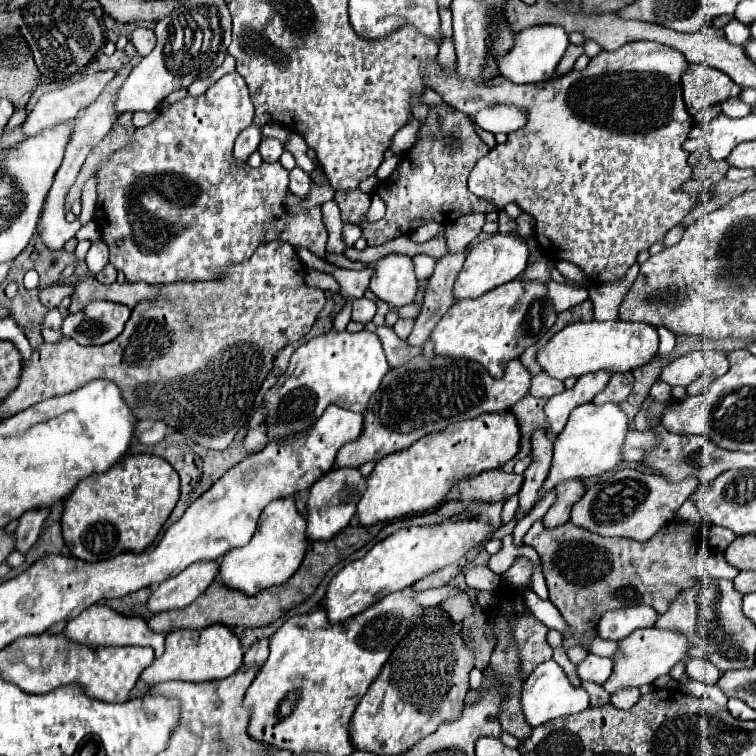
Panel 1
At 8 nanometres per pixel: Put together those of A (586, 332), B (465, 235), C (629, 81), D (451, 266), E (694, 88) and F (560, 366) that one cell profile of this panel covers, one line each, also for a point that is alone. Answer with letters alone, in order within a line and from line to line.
A F
B
C
D
E

